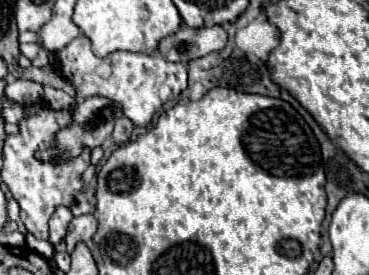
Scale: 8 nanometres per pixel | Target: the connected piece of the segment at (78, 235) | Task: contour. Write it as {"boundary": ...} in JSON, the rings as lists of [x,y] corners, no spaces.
{"boundary":[[[92,213],[88,215],[80,215],[80,217],[74,217],[68,225],[68,233],[66,233],[66,245],[68,245],[68,253],[72,253],[72,249],[76,247],[78,241],[84,241],[84,243],[90,243],[92,235],[96,233],[96,227],[98,227],[98,221]]]}

